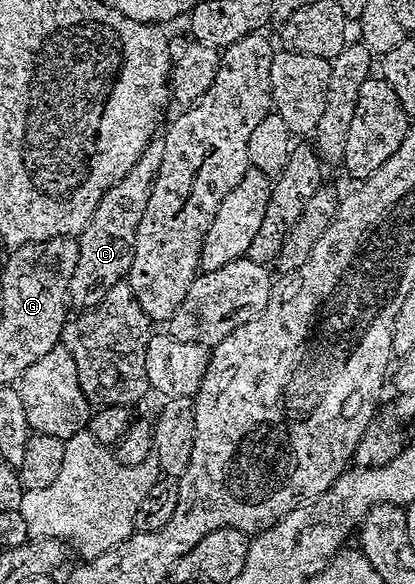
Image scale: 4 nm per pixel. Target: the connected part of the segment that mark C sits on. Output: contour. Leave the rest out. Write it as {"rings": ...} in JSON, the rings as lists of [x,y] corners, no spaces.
{"rings":[[[154,138],[138,158],[138,162],[115,186],[111,187],[94,210],[87,226],[78,237],[78,262],[68,283],[68,302],[73,309],[91,310],[114,290],[125,283],[130,266],[134,262],[134,242],[138,222],[146,214],[146,202],[150,202],[150,190],[162,166],[164,141]]]}

